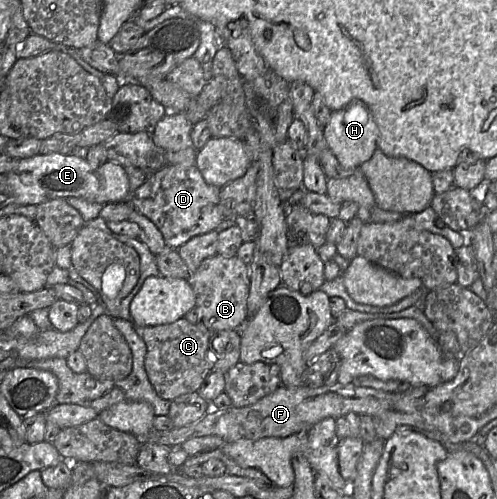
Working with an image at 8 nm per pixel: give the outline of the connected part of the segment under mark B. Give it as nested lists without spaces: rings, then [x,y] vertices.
[[[216,254],[205,259],[187,279],[195,297],[195,309],[201,323],[212,332],[239,330],[248,320],[247,300],[250,292],[249,266],[237,256],[225,257]]]

